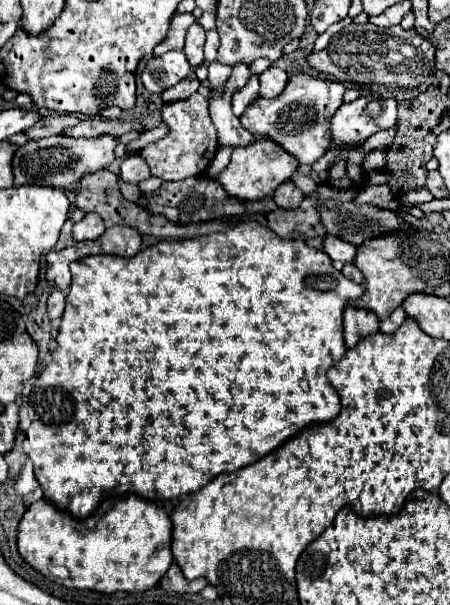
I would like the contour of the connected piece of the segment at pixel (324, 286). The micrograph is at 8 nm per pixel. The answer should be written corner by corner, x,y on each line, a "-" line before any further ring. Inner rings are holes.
243,222
239,226
231,226
227,232
219,232
219,234
195,236
193,238
187,238
187,240
161,240
157,244
141,250
139,254
135,254
131,258
119,258
119,256
87,256
85,260
77,260
77,262
71,264
71,276
73,276
73,282
71,282
71,288
69,288
69,294
67,294
67,304
69,306
65,306
65,312
63,312
63,318
61,318
61,328
59,328
59,336
57,336
57,350
53,350
51,364
41,372
41,376
37,378
35,388
29,394
29,416
33,418
33,422
27,428
27,442
31,446
29,458
33,460
35,476
37,476
39,484
41,484
41,488
43,488
45,498
49,502
53,502
55,506
67,510
75,518
87,518
87,516
91,516
95,512
95,508
99,506
99,500
103,500
109,494
119,494
119,496
139,494
141,498
147,498
147,500
169,500
169,498
177,498
181,494
195,492
195,490
203,488
207,482
211,482
215,476
219,476
223,472
235,472
235,470
239,470
243,466
249,466
249,464
257,462
259,458
263,458
263,456
271,454
273,450
277,450
281,444
285,444
287,440
291,440
293,436
297,436
305,428
309,428
313,424
327,424
329,420
333,420
339,414
339,410
341,410
339,396
337,396
337,392
333,390
333,386
327,380
327,370
339,358
343,358
343,354
347,350
345,348
345,342
343,342
343,310
345,310
345,306
347,306
349,300
361,298
365,288
361,284
353,282
353,280
345,278
339,270
333,268
331,258
325,252
315,250
315,248
309,248
303,240
283,240
273,230
267,230
267,226
263,226
259,222

